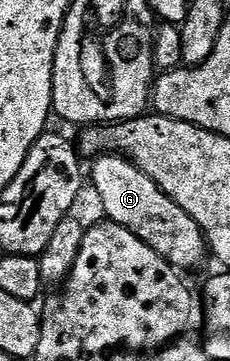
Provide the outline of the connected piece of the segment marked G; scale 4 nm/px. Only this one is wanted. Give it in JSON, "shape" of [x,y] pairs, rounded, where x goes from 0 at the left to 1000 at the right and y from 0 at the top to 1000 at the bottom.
{"shape":[[[452,424],[400,452],[387,496],[439,540],[478,615],[561,632],[765,745],[848,740],[883,715],[904,715],[896,651],[870,626],[583,449],[513,424]]]}

